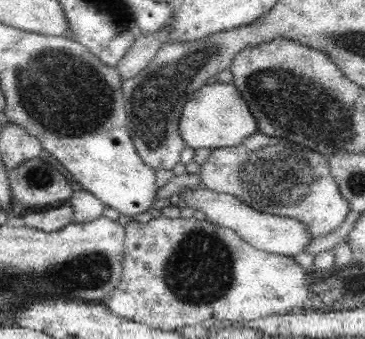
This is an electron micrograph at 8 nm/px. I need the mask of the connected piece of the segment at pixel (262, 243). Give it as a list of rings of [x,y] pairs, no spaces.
[[[200,184],[196,188],[185,187],[174,194],[174,199],[181,199],[187,206],[204,212],[205,218],[214,224],[229,228],[248,244],[269,254],[294,257],[299,252],[305,252],[306,245],[314,238],[309,234],[307,226],[300,220],[289,216],[278,216],[269,212],[260,212],[249,204],[244,204],[232,194],[218,193],[208,189],[202,189]]]

